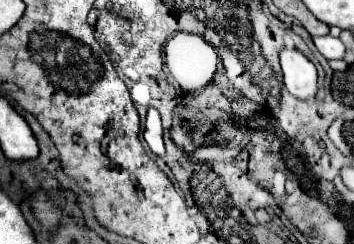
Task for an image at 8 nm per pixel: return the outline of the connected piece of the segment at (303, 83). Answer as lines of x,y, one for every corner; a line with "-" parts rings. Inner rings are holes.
282,49
280,63
286,89
302,101
314,99
318,91
318,73
314,63
296,49

